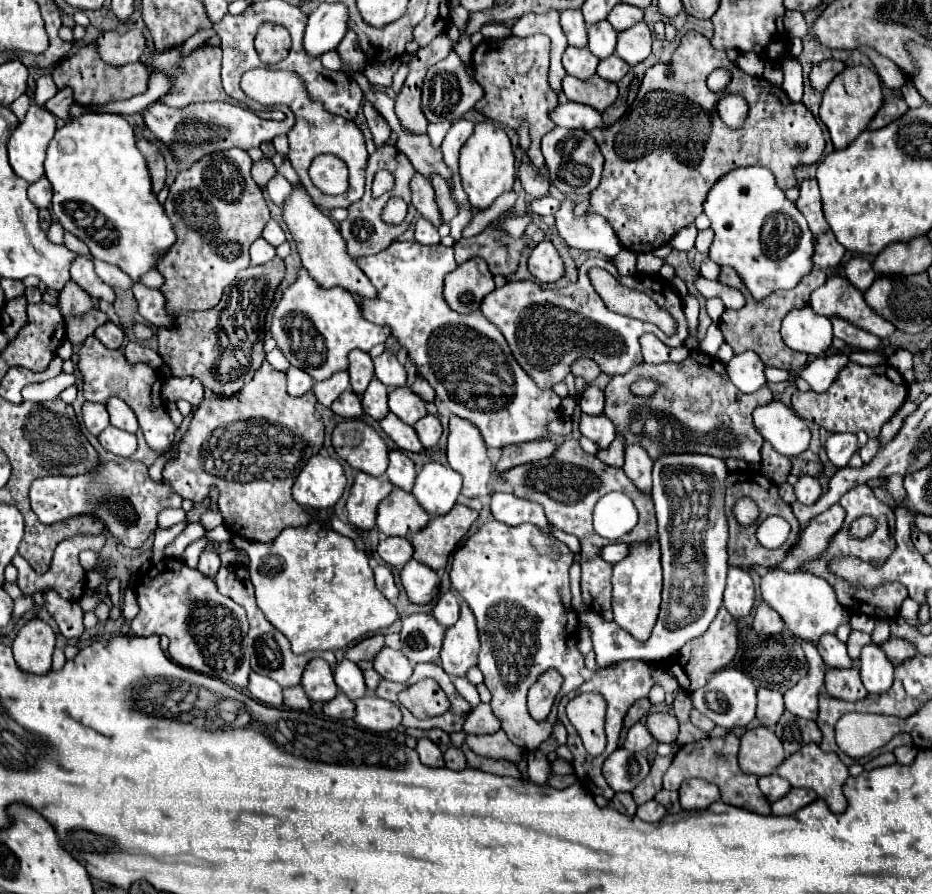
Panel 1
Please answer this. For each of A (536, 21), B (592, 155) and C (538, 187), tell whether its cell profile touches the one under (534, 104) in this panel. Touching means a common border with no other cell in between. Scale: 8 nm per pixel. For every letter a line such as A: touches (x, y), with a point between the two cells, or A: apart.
A: touches (549, 55)
B: touches (541, 149)
C: touches (530, 162)

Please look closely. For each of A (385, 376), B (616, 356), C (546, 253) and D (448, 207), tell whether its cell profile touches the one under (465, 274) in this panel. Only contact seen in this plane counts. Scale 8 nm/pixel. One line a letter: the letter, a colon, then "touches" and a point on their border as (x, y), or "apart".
A: apart
B: touches (484, 297)
C: apart
D: apart

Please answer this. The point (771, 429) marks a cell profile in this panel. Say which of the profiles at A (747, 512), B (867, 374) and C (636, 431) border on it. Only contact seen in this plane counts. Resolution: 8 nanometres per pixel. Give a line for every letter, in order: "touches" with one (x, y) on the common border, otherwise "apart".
A: apart
B: touches (798, 415)
C: touches (753, 421)

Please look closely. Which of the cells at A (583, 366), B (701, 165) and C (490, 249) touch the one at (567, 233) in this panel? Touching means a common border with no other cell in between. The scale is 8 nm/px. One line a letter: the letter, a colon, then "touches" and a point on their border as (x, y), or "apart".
A: apart
B: touches (609, 226)
C: apart

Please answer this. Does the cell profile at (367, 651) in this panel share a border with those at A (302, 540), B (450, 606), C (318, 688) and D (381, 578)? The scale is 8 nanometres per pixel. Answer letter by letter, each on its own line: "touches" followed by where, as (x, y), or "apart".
A: touches (367, 635)
B: apart
C: apart
D: apart

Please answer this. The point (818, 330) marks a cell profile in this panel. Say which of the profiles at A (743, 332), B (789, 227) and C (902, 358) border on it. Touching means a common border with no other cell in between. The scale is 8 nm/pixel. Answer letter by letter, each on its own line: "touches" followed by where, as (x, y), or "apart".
A: touches (782, 336)
B: apart
C: apart

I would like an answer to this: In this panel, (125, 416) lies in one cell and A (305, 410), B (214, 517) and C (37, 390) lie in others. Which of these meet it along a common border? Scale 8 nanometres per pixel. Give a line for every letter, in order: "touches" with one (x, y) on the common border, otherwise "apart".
A: apart
B: apart
C: apart

